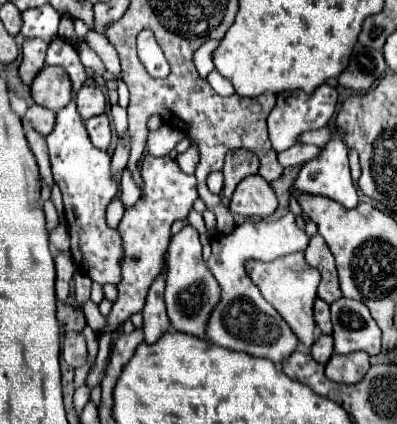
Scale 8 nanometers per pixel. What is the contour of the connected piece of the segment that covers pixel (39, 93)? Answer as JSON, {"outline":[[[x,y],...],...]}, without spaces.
{"outline":[[[45,66],[37,78],[33,78],[31,98],[35,104],[53,112],[65,108],[71,102],[71,80],[61,66]]]}

